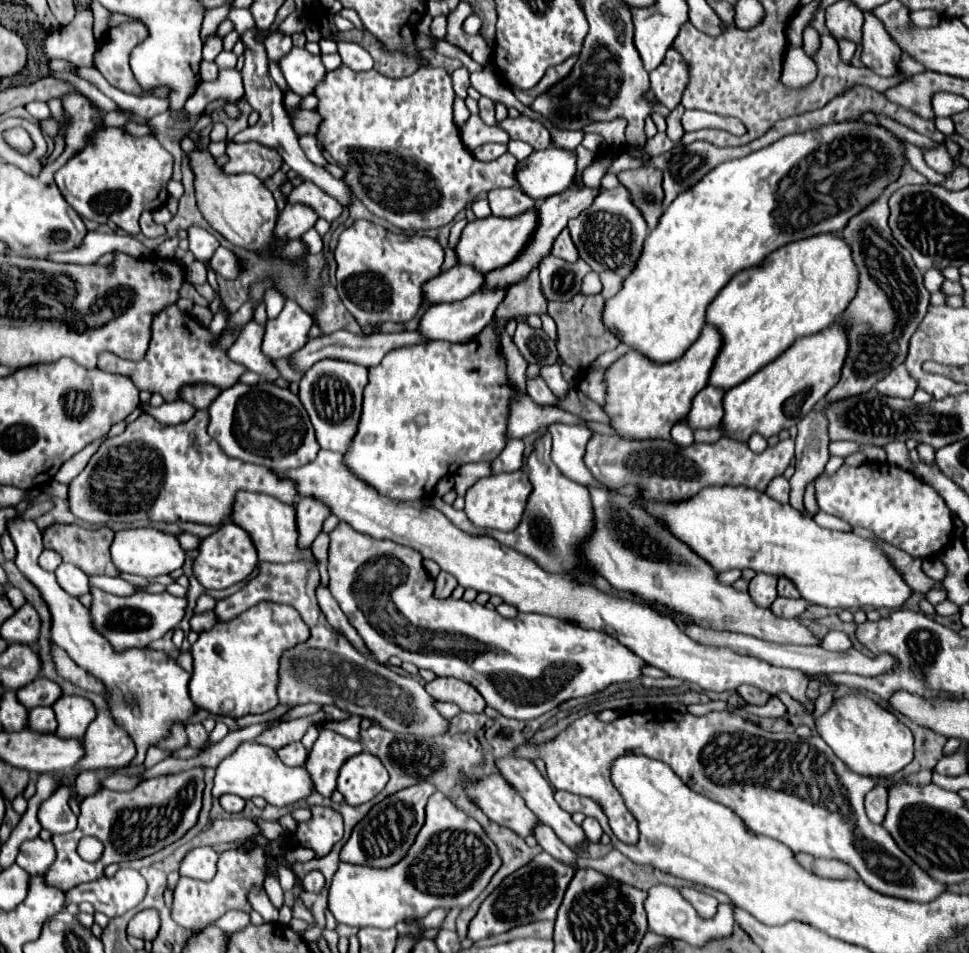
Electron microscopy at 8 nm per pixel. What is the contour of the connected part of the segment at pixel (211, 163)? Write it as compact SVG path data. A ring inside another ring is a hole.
M193 150L189 154L191 170L195 174L197 206L205 220L233 246L249 252L265 252L273 242L273 228L277 222L277 206L273 194L253 174L223 174L209 152Z

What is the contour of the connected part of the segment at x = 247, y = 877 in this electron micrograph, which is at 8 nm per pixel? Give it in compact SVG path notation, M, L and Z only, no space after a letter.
M243 848L227 850L219 856L219 870L217 876L211 882L199 882L191 878L181 878L175 892L173 892L173 908L171 916L173 920L187 928L187 930L203 930L209 924L213 924L217 918L221 918L227 910L243 910L251 912L251 906L247 902L247 892L253 884L263 882L265 870L271 870L277 874L277 862L273 860L267 864L267 856L263 854L263 848L255 848L253 852L245 852Z

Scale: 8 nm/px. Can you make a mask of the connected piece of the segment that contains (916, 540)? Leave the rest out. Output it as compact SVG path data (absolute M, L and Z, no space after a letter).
M865 462L857 468L845 464L831 476L821 474L815 478L815 498L823 512L867 528L915 558L935 556L953 538L953 518L945 500L933 486L895 464Z

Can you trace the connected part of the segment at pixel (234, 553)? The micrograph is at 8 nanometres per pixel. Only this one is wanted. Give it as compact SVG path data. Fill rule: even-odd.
M227 522L223 524L215 534L207 536L199 544L199 556L193 564L195 578L207 588L207 590L225 590L249 576L257 566L257 552L255 546L245 530L241 530L237 524Z

